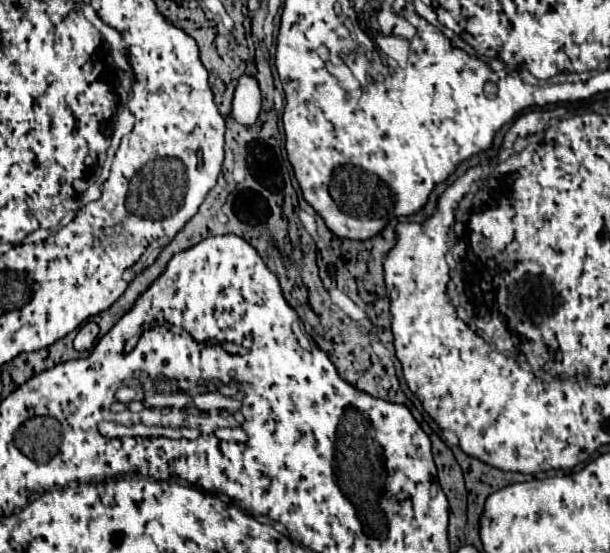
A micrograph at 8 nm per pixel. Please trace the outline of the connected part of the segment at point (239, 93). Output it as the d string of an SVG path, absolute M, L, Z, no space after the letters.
M243 75L237 81L233 95L233 109L229 115L233 115L233 119L237 119L239 123L255 123L259 111L261 111L259 83L255 77Z

